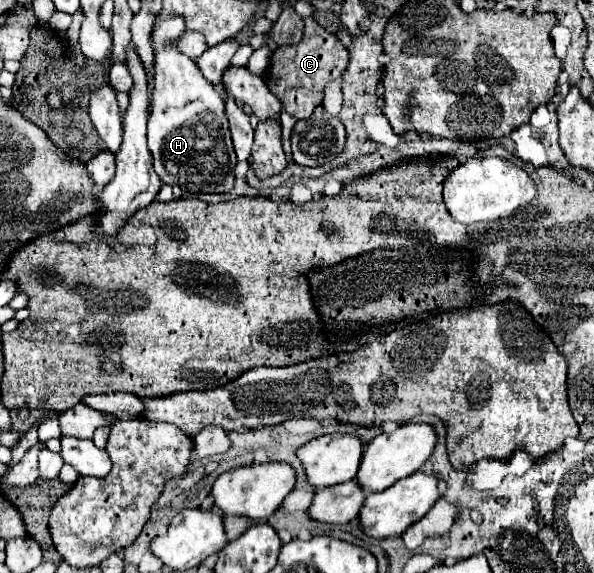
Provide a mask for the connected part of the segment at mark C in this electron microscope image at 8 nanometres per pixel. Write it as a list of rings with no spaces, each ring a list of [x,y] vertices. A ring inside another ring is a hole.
[[[314,18],[306,20],[304,36],[294,46],[280,46],[270,60],[270,72],[272,76],[278,76],[276,80],[268,80],[268,86],[274,96],[280,98],[286,112],[290,112],[294,118],[308,118],[314,112],[314,106],[318,106],[324,98],[324,86],[332,80],[338,80],[346,68],[348,68],[348,50],[346,46],[328,30],[324,30]]]

